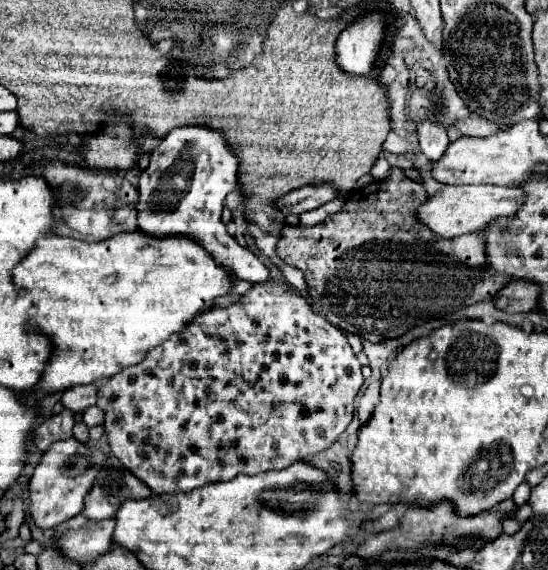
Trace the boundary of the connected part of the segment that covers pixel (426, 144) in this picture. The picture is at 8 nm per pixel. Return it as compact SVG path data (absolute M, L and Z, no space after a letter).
M425 121L417 127L419 133L419 143L421 143L421 153L425 153L429 159L439 159L443 151L447 151L449 137L443 127L433 125L431 121Z

